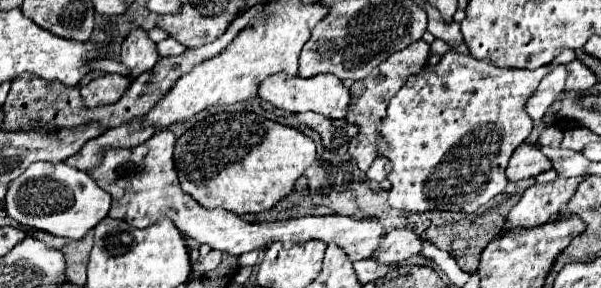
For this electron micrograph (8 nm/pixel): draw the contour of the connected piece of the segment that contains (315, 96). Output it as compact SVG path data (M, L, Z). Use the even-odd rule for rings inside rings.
M285 74L279 76L271 76L265 82L261 82L259 86L259 96L261 100L271 102L275 108L287 110L287 112L319 112L325 118L335 118L335 120L343 120L347 116L349 104L351 104L351 94L349 88L343 86L343 82L333 76L333 74L317 74L313 78L301 78L301 76L293 76L293 78L285 78Z

